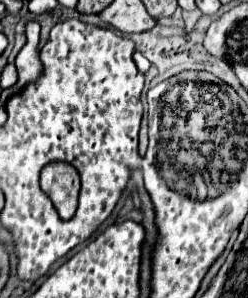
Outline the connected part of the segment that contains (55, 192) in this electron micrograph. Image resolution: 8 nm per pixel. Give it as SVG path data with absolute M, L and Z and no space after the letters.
M47 163L40 173L40 187L49 195L61 219L71 219L77 209L77 195L81 179L76 169L68 164Z

